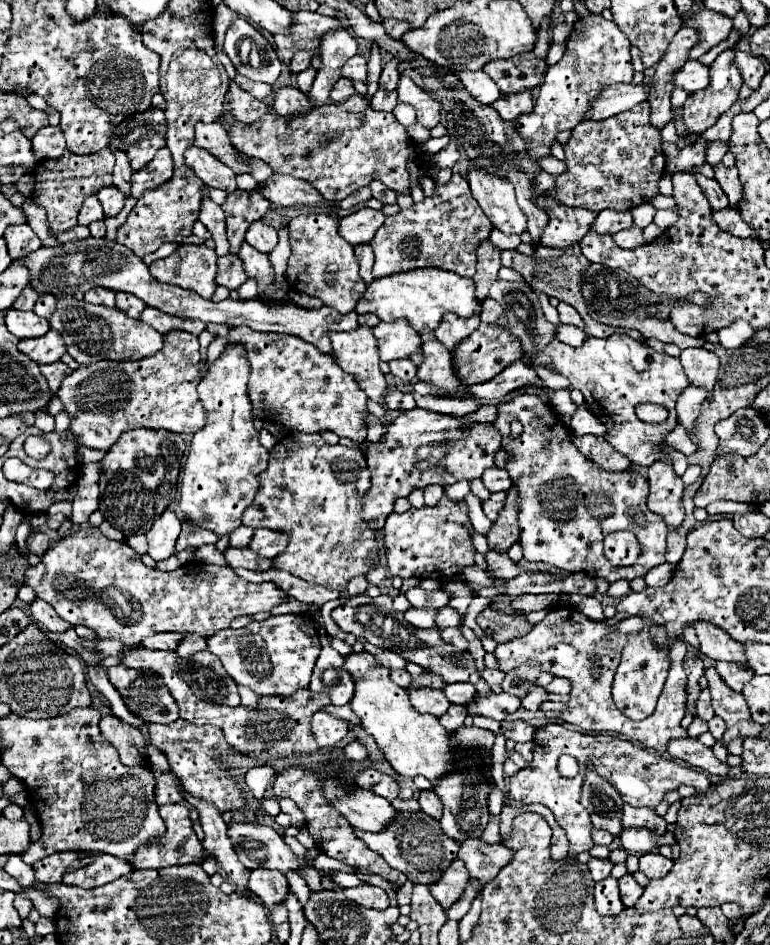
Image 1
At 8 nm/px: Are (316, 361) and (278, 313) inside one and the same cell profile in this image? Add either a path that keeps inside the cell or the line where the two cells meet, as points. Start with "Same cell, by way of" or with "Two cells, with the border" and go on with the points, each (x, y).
Two cells, with the border (232, 327), (245, 325), (251, 331), (299, 336), (307, 343), (316, 346), (320, 352), (327, 355), (332, 354)

